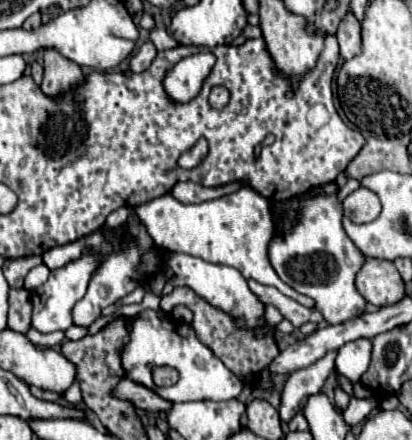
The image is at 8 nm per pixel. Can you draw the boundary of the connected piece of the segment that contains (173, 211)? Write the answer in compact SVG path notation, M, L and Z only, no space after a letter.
M242 187L230 195L198 205L184 205L176 201L170 193L166 193L136 207L134 211L142 221L142 225L146 227L148 235L154 239L156 247L164 251L188 253L192 257L200 257L210 263L230 265L238 269L244 275L244 279L256 279L262 285L272 285L280 293L302 303L304 307L314 307L314 301L310 297L296 293L274 273L266 257L266 245L274 235L270 203L252 187Z

